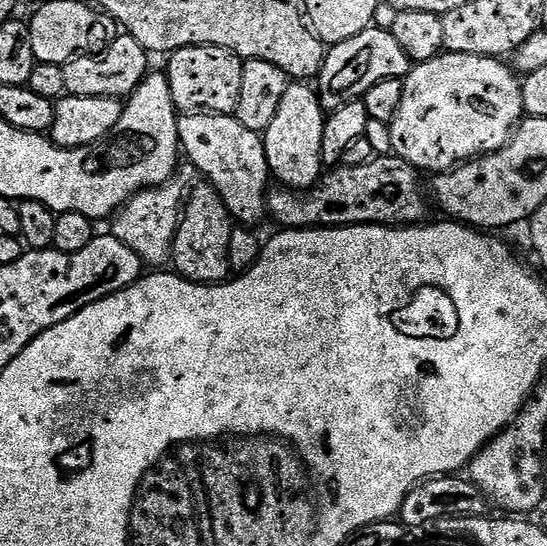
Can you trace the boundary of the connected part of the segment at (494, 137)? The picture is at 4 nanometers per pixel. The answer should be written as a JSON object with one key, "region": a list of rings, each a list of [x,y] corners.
{"region":[[[448,52],[427,60],[424,64],[415,64],[411,71],[407,73],[403,80],[403,93],[401,94],[401,107],[397,110],[397,114],[392,118],[389,131],[391,131],[391,148],[390,151],[394,155],[400,156],[405,162],[409,162],[420,173],[438,174],[440,172],[450,172],[452,168],[469,160],[474,160],[477,156],[487,156],[491,152],[501,150],[511,140],[511,134],[519,127],[524,119],[523,111],[523,86],[520,77],[516,75],[510,67],[507,68],[502,59],[494,56],[474,56],[473,54],[465,54],[464,52]]]}

